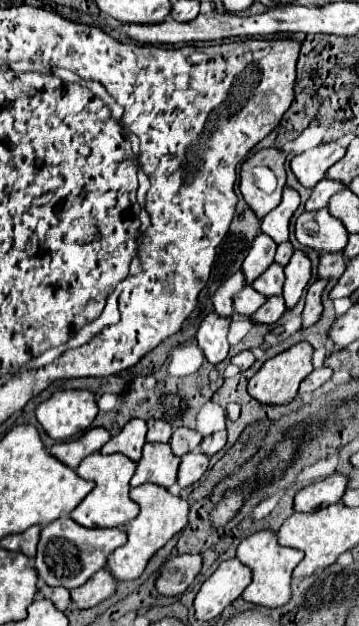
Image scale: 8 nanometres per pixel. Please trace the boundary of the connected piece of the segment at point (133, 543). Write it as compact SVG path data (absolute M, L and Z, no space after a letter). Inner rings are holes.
M145 483L135 489L131 489L131 499L139 503L141 511L139 515L125 525L125 531L129 535L127 543L119 549L115 549L109 559L107 559L107 569L115 575L115 579L125 581L125 579L137 579L145 571L145 565L149 559L175 535L187 525L187 513L189 513L189 503L187 499L171 495L167 489L161 485Z

